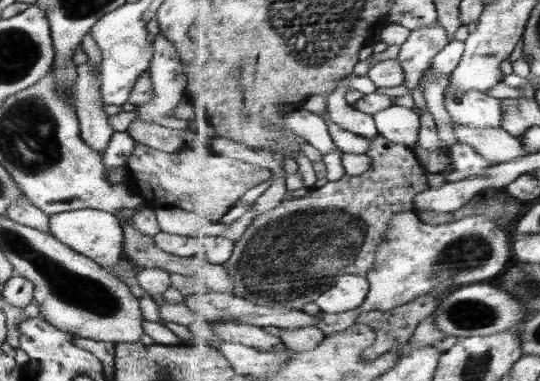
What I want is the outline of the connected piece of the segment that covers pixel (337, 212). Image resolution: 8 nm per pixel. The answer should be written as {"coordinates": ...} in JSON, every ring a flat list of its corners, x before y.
{"coordinates":[[378,135,371,141,367,154,373,162,362,175,347,173,342,181,330,181,313,188,306,197,283,199,275,208,256,216,236,242,232,257,223,264,231,275,234,294,258,305,274,307,281,303,302,310,307,303,314,303,328,288,334,287,341,275,369,274,376,265,377,253,393,217,407,211,418,213,417,197,429,190,431,184,426,177,427,170,410,146]]}

